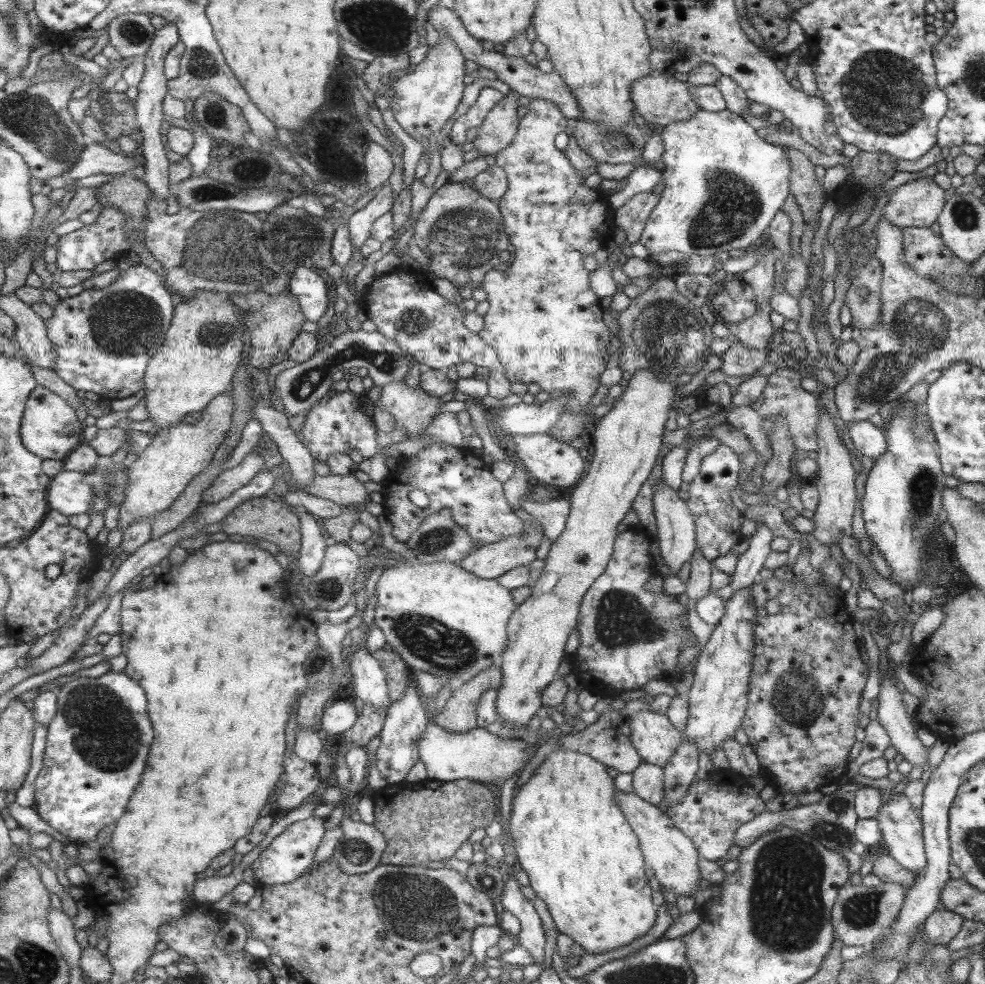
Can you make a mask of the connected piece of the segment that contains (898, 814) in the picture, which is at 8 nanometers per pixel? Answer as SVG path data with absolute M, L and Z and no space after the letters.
M903 792L890 796L888 800L883 801L874 819L878 823L883 844L887 846L887 854L909 872L920 871L927 863L924 853L923 826L921 820L917 819L915 808L911 806L909 798Z

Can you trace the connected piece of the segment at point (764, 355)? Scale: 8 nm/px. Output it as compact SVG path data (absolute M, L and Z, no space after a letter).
M731 337L731 346L722 355L723 363L717 372L720 380L750 375L768 363L773 356L766 349L749 349L740 344L737 338Z

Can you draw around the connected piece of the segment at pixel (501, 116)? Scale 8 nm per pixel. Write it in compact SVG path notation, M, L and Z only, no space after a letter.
M517 92L502 95L499 103L488 112L487 118L479 125L479 131L473 142L473 149L479 156L495 154L508 147L519 130L520 120L517 119Z

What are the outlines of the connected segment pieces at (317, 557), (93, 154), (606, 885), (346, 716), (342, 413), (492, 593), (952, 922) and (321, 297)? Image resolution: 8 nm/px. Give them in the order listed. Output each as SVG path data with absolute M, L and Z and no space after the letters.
M307 511L297 514L297 526L301 532L297 570L303 573L305 579L309 579L321 567L326 538L321 535L319 524Z
M90 141L79 162L75 163L69 171L65 171L61 178L76 181L93 176L93 174L130 174L130 170L137 165L143 166L140 160L137 161L137 158L134 160L121 153L112 152L97 142Z
M553 750L543 763L533 772L533 775L523 785L519 786L519 791L513 796L510 809L509 833L513 839L512 846L517 857L518 868L528 876L529 886L534 893L545 903L545 906L556 926L558 933L565 934L574 943L585 949L587 953L601 954L621 946L628 945L636 938L643 936L655 922L655 908L651 904L651 890L647 886L647 878L643 876L643 853L637 848L636 834L631 832L631 826L627 826L626 817L621 812L617 803L615 803L615 786L613 780L609 778L605 766L601 762L596 762L593 758L578 754L573 750Z
M335 698L329 707L324 707L318 732L324 737L348 732L358 718L351 699Z
M348 389L334 394L323 394L311 408L307 409L302 424L302 428L295 432L295 437L303 446L307 447L313 460L325 462L329 455L348 454L350 450L357 450L363 459L375 456L377 450L376 426L364 412L362 397L356 397Z
M404 559L399 560L393 567L388 567L382 571L374 586L374 594L375 598L377 598L377 603L375 603L375 608L373 610L374 617L372 624L375 624L375 626L381 630L384 636L384 642L389 644L392 650L399 655L399 658L401 658L401 660L403 660L403 662L411 669L422 670L423 672L428 672L434 676L446 678L446 680L452 684L458 685L463 681L469 680L473 678L473 676L480 674L480 672L484 671L487 667L492 666L493 659L504 654L507 648L508 620L511 618L513 611L516 610L517 606L512 598L510 590L503 585L497 584L496 579L482 579L481 577L473 575L473 573L465 571L464 568L461 568L460 564L447 561L421 563L417 560L413 563L407 563Z
M941 908L924 920L925 938L929 944L947 944L959 932L964 917Z
M299 267L292 273L288 292L297 297L303 320L317 321L327 309L326 286L315 271Z

